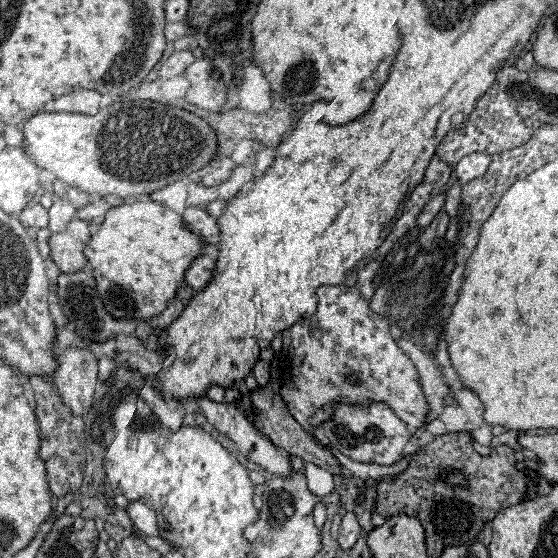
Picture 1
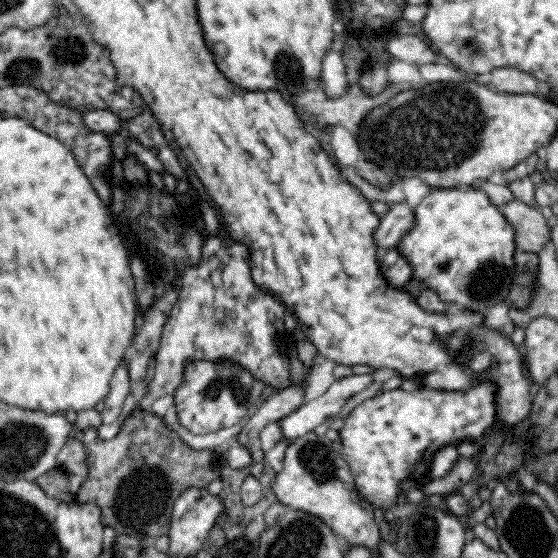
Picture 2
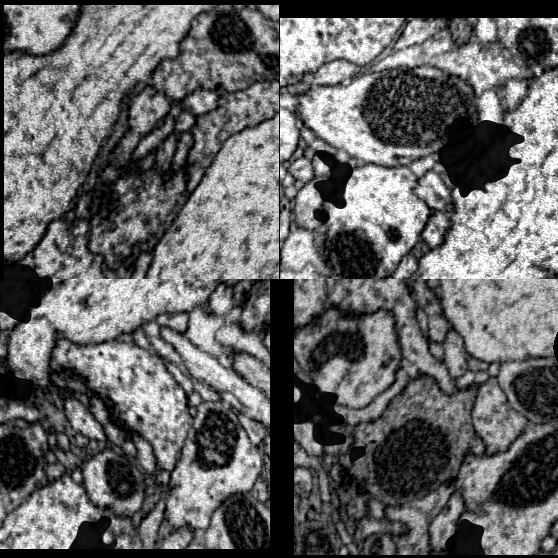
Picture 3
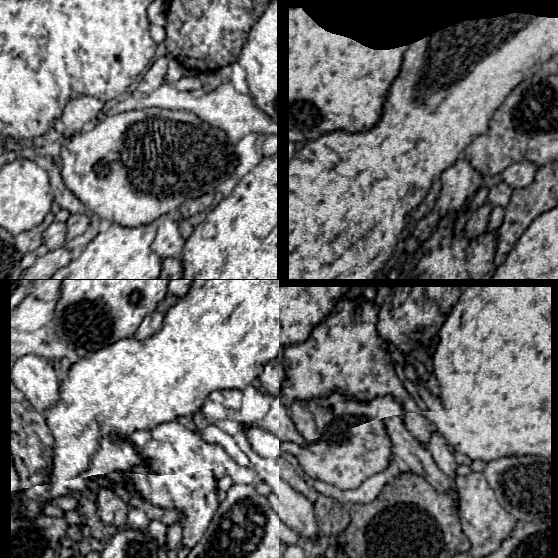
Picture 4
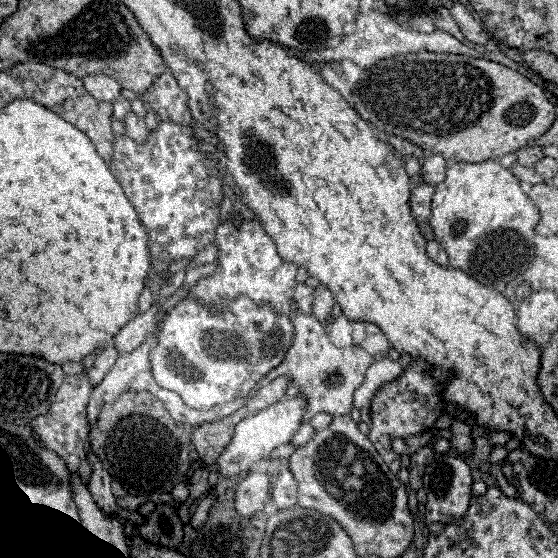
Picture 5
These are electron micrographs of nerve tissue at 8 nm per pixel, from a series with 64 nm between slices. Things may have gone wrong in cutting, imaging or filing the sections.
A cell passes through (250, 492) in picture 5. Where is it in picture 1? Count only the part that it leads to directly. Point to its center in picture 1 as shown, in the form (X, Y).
(348, 533)

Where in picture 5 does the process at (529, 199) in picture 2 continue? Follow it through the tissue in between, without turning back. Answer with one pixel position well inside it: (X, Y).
(528, 155)

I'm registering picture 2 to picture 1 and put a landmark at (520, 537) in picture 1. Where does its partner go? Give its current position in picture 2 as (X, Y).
(75, 532)

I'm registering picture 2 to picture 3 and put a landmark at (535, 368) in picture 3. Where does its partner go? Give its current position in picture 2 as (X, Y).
(33, 421)

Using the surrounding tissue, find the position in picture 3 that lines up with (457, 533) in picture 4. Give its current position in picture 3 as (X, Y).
(468, 441)

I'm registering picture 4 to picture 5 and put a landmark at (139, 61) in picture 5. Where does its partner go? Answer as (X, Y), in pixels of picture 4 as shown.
(491, 143)

